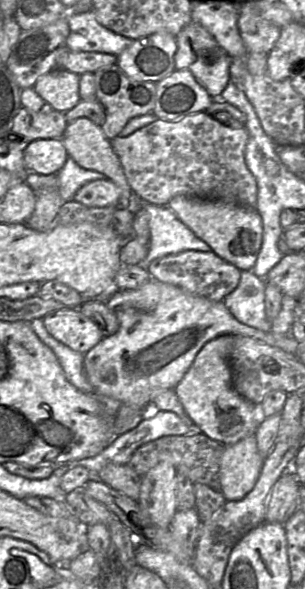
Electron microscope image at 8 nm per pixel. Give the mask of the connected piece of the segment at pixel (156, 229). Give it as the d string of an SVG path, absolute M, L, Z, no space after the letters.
M146 204L150 220L150 243L147 256L141 262L145 268L155 259L187 250L212 251L195 235L168 206Z

